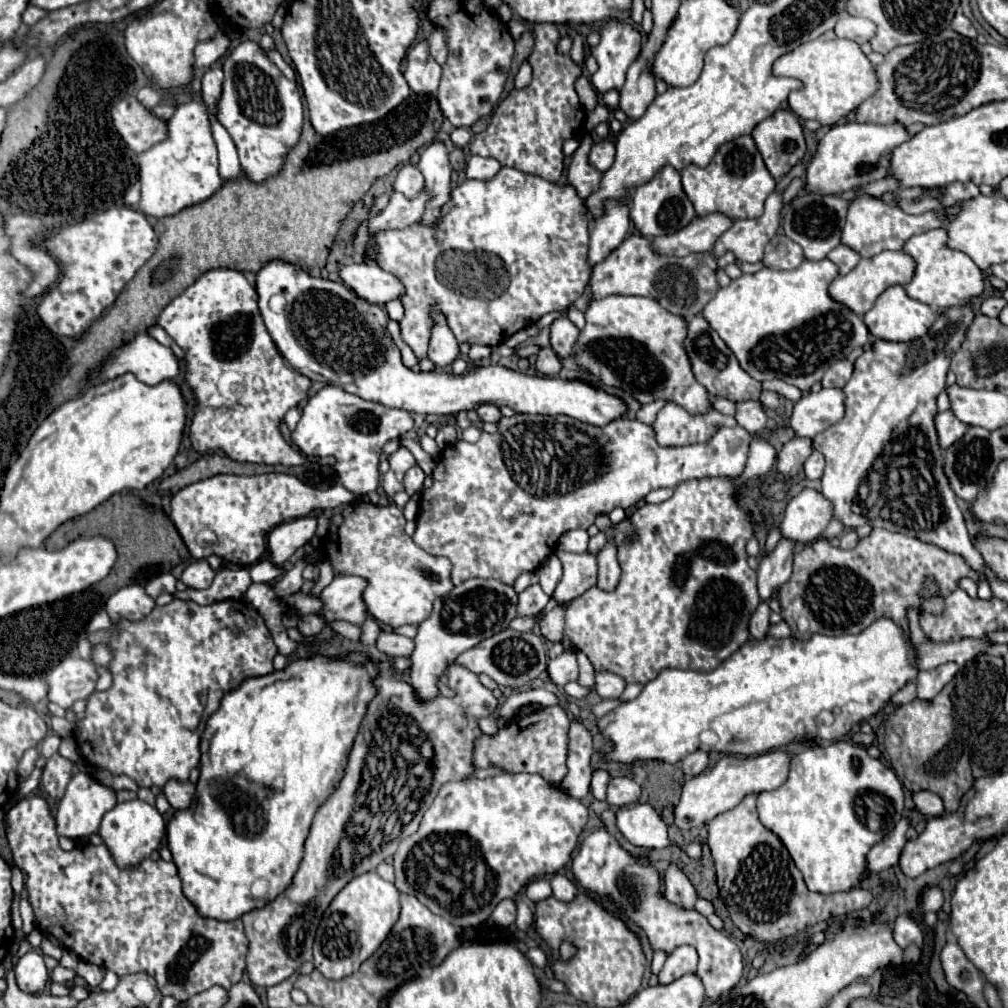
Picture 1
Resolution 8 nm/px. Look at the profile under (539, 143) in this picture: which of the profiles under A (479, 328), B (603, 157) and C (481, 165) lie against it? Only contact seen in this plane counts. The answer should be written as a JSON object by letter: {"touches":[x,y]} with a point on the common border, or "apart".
{"A":{"touches":[529,173]},"B":"apart","C":{"touches":[489,156]}}

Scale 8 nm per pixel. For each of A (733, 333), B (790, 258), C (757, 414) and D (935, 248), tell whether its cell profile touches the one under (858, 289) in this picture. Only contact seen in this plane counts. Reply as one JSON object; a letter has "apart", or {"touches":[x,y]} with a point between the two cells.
{"A":{"touches":[838,301]},"B":"apart","C":"apart","D":{"touches":[914,266]}}

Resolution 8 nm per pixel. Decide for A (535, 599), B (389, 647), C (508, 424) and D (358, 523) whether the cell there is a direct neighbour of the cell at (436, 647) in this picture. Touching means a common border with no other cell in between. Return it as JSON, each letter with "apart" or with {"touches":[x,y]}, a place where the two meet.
{"A":{"touches":[515,605]},"B":{"touches":[413,649]},"C":{"touches":[485,578]},"D":{"touches":[432,604]}}

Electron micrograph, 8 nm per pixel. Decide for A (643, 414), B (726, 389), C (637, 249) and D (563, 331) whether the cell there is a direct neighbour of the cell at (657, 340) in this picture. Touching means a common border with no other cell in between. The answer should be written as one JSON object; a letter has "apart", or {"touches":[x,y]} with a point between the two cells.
{"A":{"touches":[655,401]},"B":{"touches":[691,365]},"C":{"touches":[646,297]},"D":{"touches":[574,342]}}

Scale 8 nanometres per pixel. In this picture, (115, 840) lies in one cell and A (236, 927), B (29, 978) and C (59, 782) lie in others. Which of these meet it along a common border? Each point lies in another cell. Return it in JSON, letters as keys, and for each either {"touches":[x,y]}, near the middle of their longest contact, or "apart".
{"A":{"touches":[116,863]},"B":"apart","C":"apart"}

